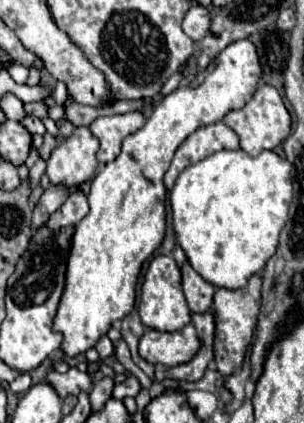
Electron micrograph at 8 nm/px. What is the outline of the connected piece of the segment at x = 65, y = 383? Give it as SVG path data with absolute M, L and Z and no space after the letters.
M71 367L67 373L49 371L45 375L43 383L51 385L61 399L65 399L67 395L79 395L81 391L91 391L91 379L89 379L89 375L77 371L75 367Z

